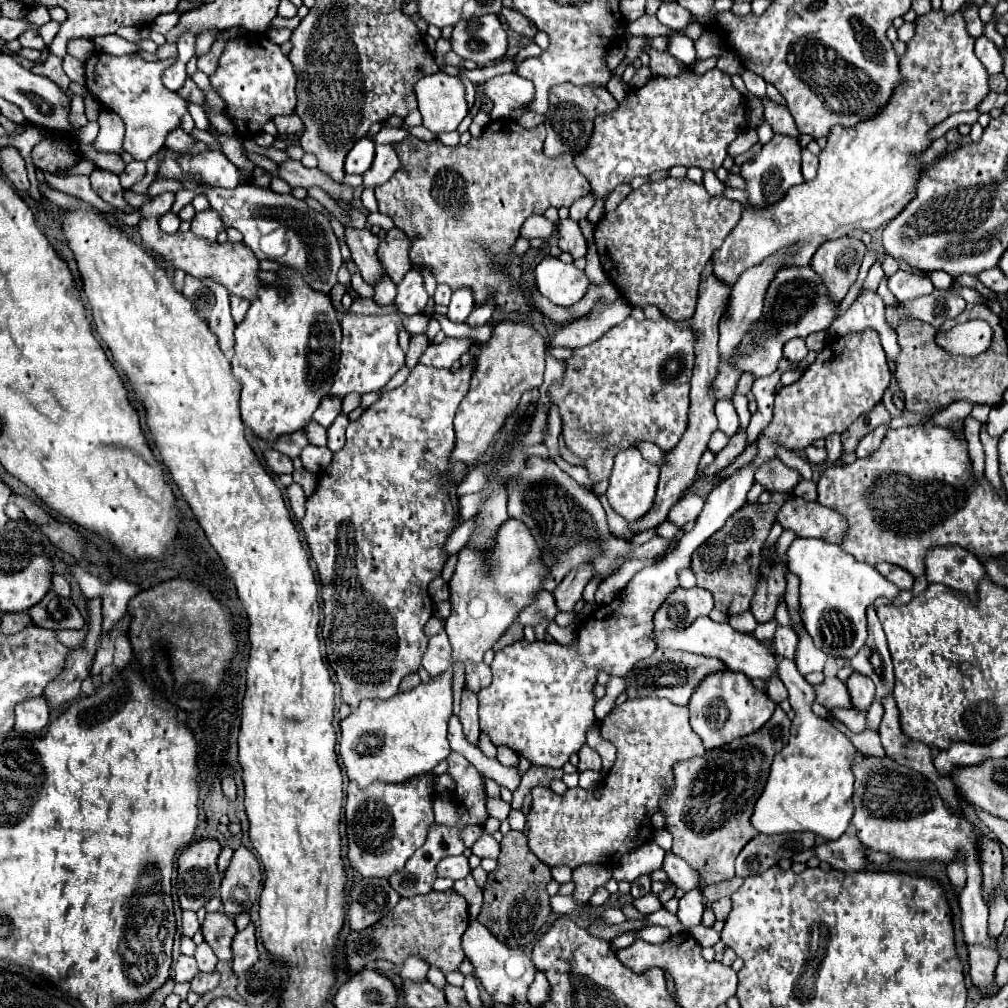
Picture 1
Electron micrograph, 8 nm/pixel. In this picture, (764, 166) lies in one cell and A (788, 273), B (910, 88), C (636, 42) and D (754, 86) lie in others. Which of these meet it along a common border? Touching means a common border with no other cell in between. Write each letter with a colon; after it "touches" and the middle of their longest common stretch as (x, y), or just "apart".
A: apart
B: touches (777, 200)
C: apart
D: apart

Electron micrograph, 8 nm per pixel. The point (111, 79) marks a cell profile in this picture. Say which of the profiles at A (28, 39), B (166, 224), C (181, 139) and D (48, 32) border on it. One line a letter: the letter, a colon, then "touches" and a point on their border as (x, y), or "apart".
A: apart
B: apart
C: touches (170, 133)
D: apart

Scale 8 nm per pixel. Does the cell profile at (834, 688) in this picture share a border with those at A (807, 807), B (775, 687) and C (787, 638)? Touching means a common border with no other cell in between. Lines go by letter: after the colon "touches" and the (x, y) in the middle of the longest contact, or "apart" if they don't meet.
A: touches (813, 693)
B: apart
C: apart

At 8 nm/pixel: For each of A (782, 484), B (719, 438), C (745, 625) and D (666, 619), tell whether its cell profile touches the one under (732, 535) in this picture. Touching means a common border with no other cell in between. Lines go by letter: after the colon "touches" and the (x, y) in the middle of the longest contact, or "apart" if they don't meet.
A: touches (781, 492)
B: apart
C: touches (739, 613)
D: touches (709, 591)

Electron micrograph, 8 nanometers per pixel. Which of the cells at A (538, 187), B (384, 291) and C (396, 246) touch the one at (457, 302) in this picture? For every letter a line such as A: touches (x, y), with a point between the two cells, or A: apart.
A: touches (471, 289)
B: apart
C: apart

